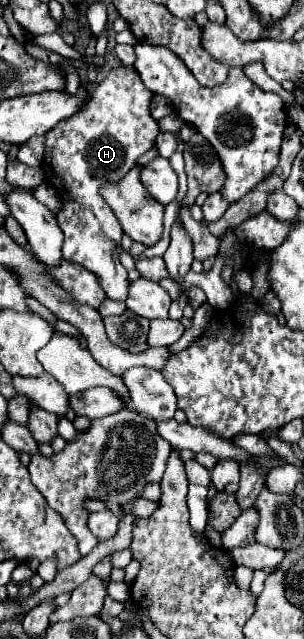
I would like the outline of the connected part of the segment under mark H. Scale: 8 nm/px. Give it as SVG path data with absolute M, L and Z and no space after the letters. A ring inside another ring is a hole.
M115 67L95 87L83 111L45 135L43 171L45 181L59 191L61 199L57 223L65 233L63 257L93 271L101 279L107 297L119 301L127 299L127 271L119 261L121 251L117 251L123 229L99 191L107 183L119 183L135 167L137 159L155 145L159 125L151 117L153 97L155 93L143 87L135 67Z

